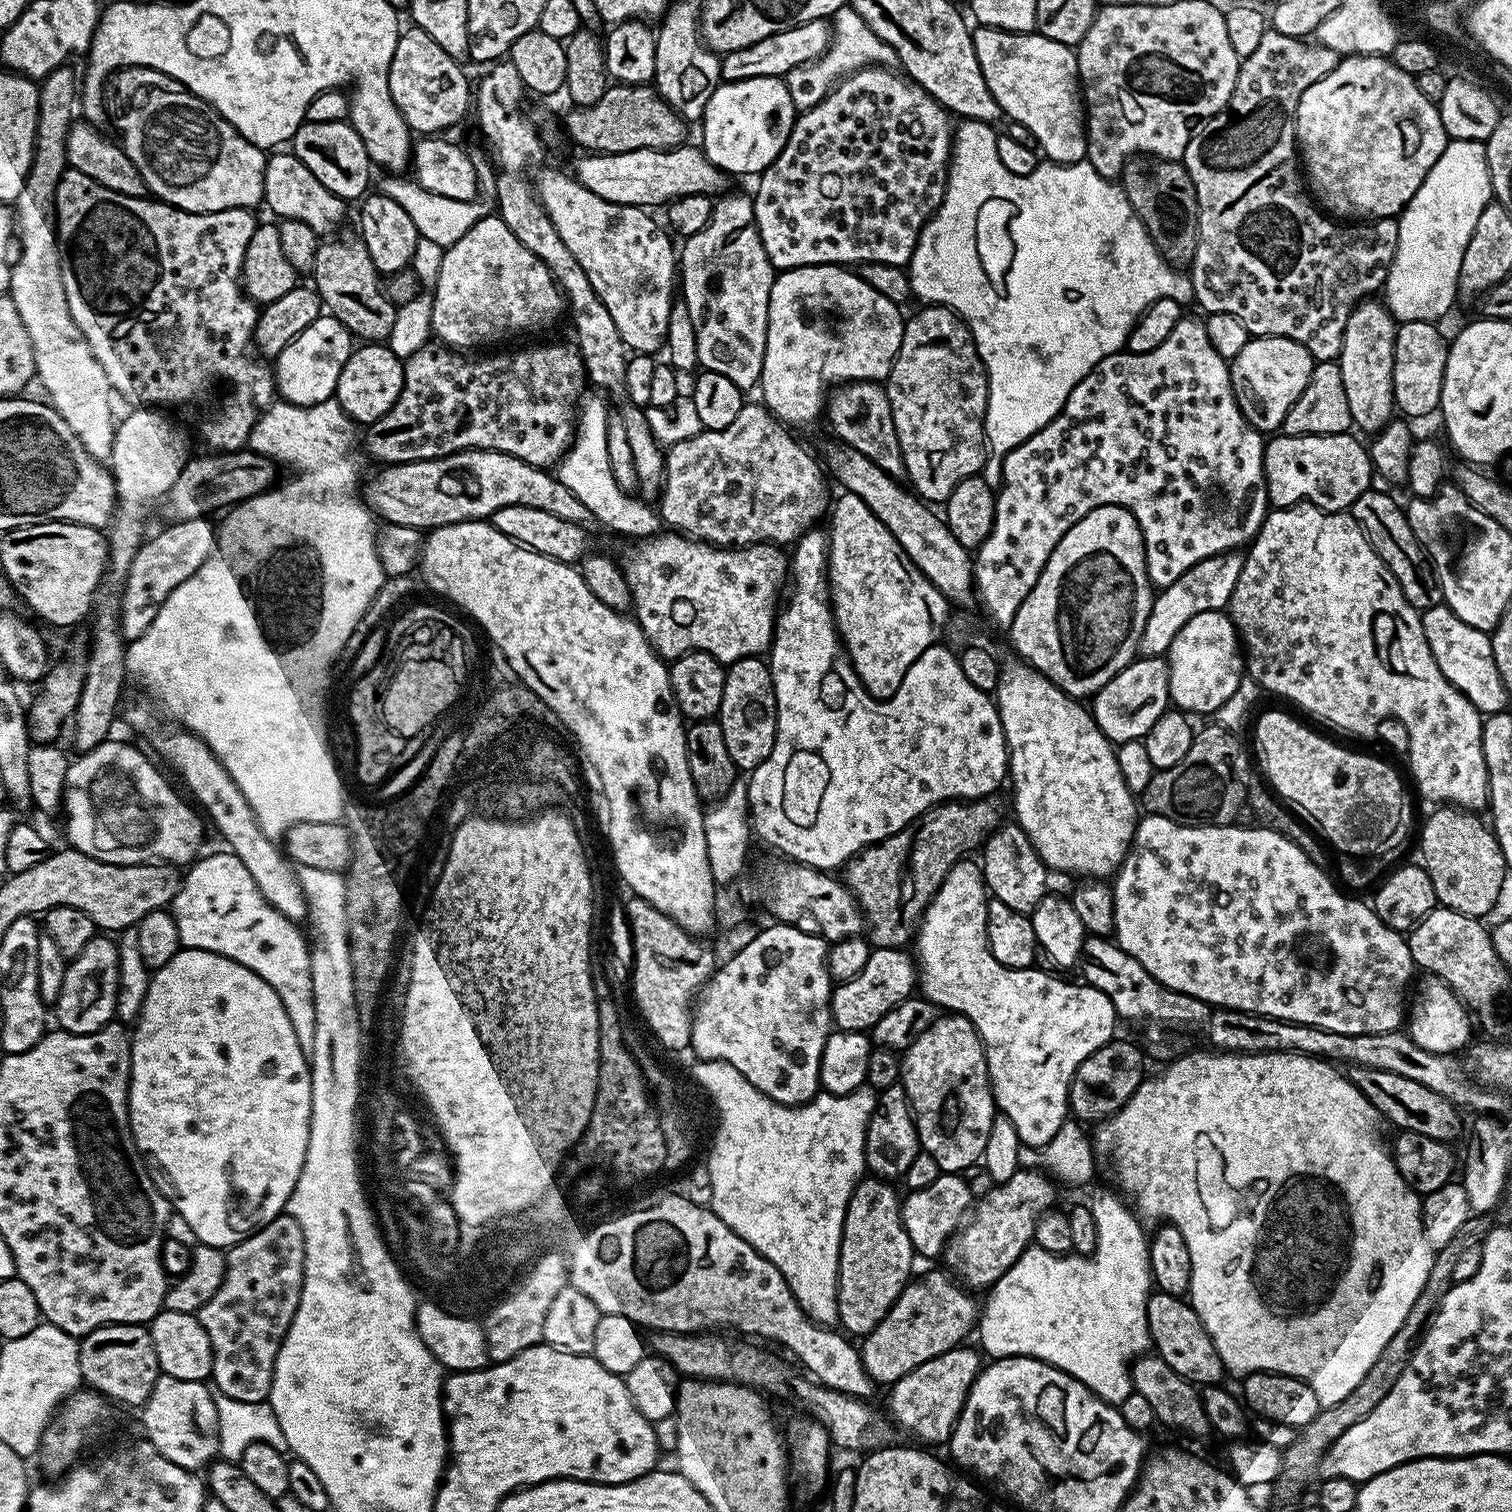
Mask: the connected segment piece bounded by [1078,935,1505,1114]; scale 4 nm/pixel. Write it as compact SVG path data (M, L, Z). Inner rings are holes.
M1085 935L1079 968L1084 975L1081 976L1083 983L1102 990L1102 994L1114 1002L1114 1010L1121 1021L1149 1020L1172 1030L1193 1028L1212 1043L1213 1049L1221 1052L1301 1052L1304 1056L1329 1062L1342 1060L1346 1066L1390 1070L1390 1074L1402 1074L1402 1078L1414 1078L1414 1082L1430 1086L1430 1090L1442 1094L1461 1110L1469 1108L1472 1114L1500 1114L1498 1112L1504 1108L1505 1097L1499 1091L1473 1082L1466 1074L1464 1077L1451 1055L1422 1050L1422 1046L1412 1041L1404 1030L1386 1034L1334 1034L1334 1030L1322 1030L1309 1024L1291 1024L1269 1016L1214 1008L1198 998L1190 998L1190 994L1162 986L1162 982L1155 980L1138 958L1130 958L1126 950L1102 936Z

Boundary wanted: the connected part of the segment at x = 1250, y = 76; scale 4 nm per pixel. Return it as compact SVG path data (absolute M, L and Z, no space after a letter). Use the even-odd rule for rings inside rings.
M1273 30L1262 34L1258 47L1248 57L1240 61L1238 78L1234 82L1234 90L1230 94L1227 106L1218 114L1211 116L1210 119L1203 121L1193 131L1190 142L1186 146L1186 154L1182 163L1184 169L1190 174L1190 178L1194 180L1196 201L1200 211L1198 214L1200 237L1196 243L1194 258L1190 265L1193 299L1197 306L1199 304L1207 315L1232 315L1245 327L1249 337L1281 336L1290 338L1294 342L1306 346L1306 350L1310 350L1313 361L1319 362L1336 360L1339 357L1342 350L1344 327L1350 314L1360 301L1375 297L1383 289L1390 266L1394 262L1394 254L1398 250L1400 222L1396 218L1376 218L1371 222L1340 223L1325 215L1314 203L1313 197L1306 191L1306 184L1302 179L1301 169L1298 167L1298 145L1296 142L1298 102L1302 98L1302 94L1306 94L1306 90L1310 86L1314 86L1314 82L1326 78L1326 74L1330 74L1330 70L1334 70L1336 63L1342 59L1342 56L1333 49L1328 49L1317 42L1308 43L1310 42L1307 39L1290 37Z

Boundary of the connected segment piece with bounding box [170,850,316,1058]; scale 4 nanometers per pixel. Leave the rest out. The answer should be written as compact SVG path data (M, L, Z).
M231 850L216 852L213 856L201 855L183 873L170 911L174 922L178 922L178 938L183 947L222 954L246 966L246 970L254 970L258 978L269 984L274 994L282 998L286 1014L290 1014L290 1026L294 1026L302 1054L310 1058L314 1054L316 1007L309 941L304 941L297 921L286 918L266 902L258 882L254 882L250 870L246 870L240 859Z

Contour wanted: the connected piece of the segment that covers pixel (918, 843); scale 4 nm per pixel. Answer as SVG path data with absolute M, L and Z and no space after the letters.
M985 798L938 804L922 813L915 822L898 834L890 834L890 838L876 841L849 859L852 861L845 866L842 879L844 885L852 891L852 896L856 899L856 904L860 907L860 912L870 929L866 939L872 948L904 948L913 943L928 903L936 897L936 892L942 886L946 874L950 874L952 867L972 854L975 848L977 851L988 839L988 835L1000 827L1002 823L1000 808L996 804L991 804L992 802L991 799Z

